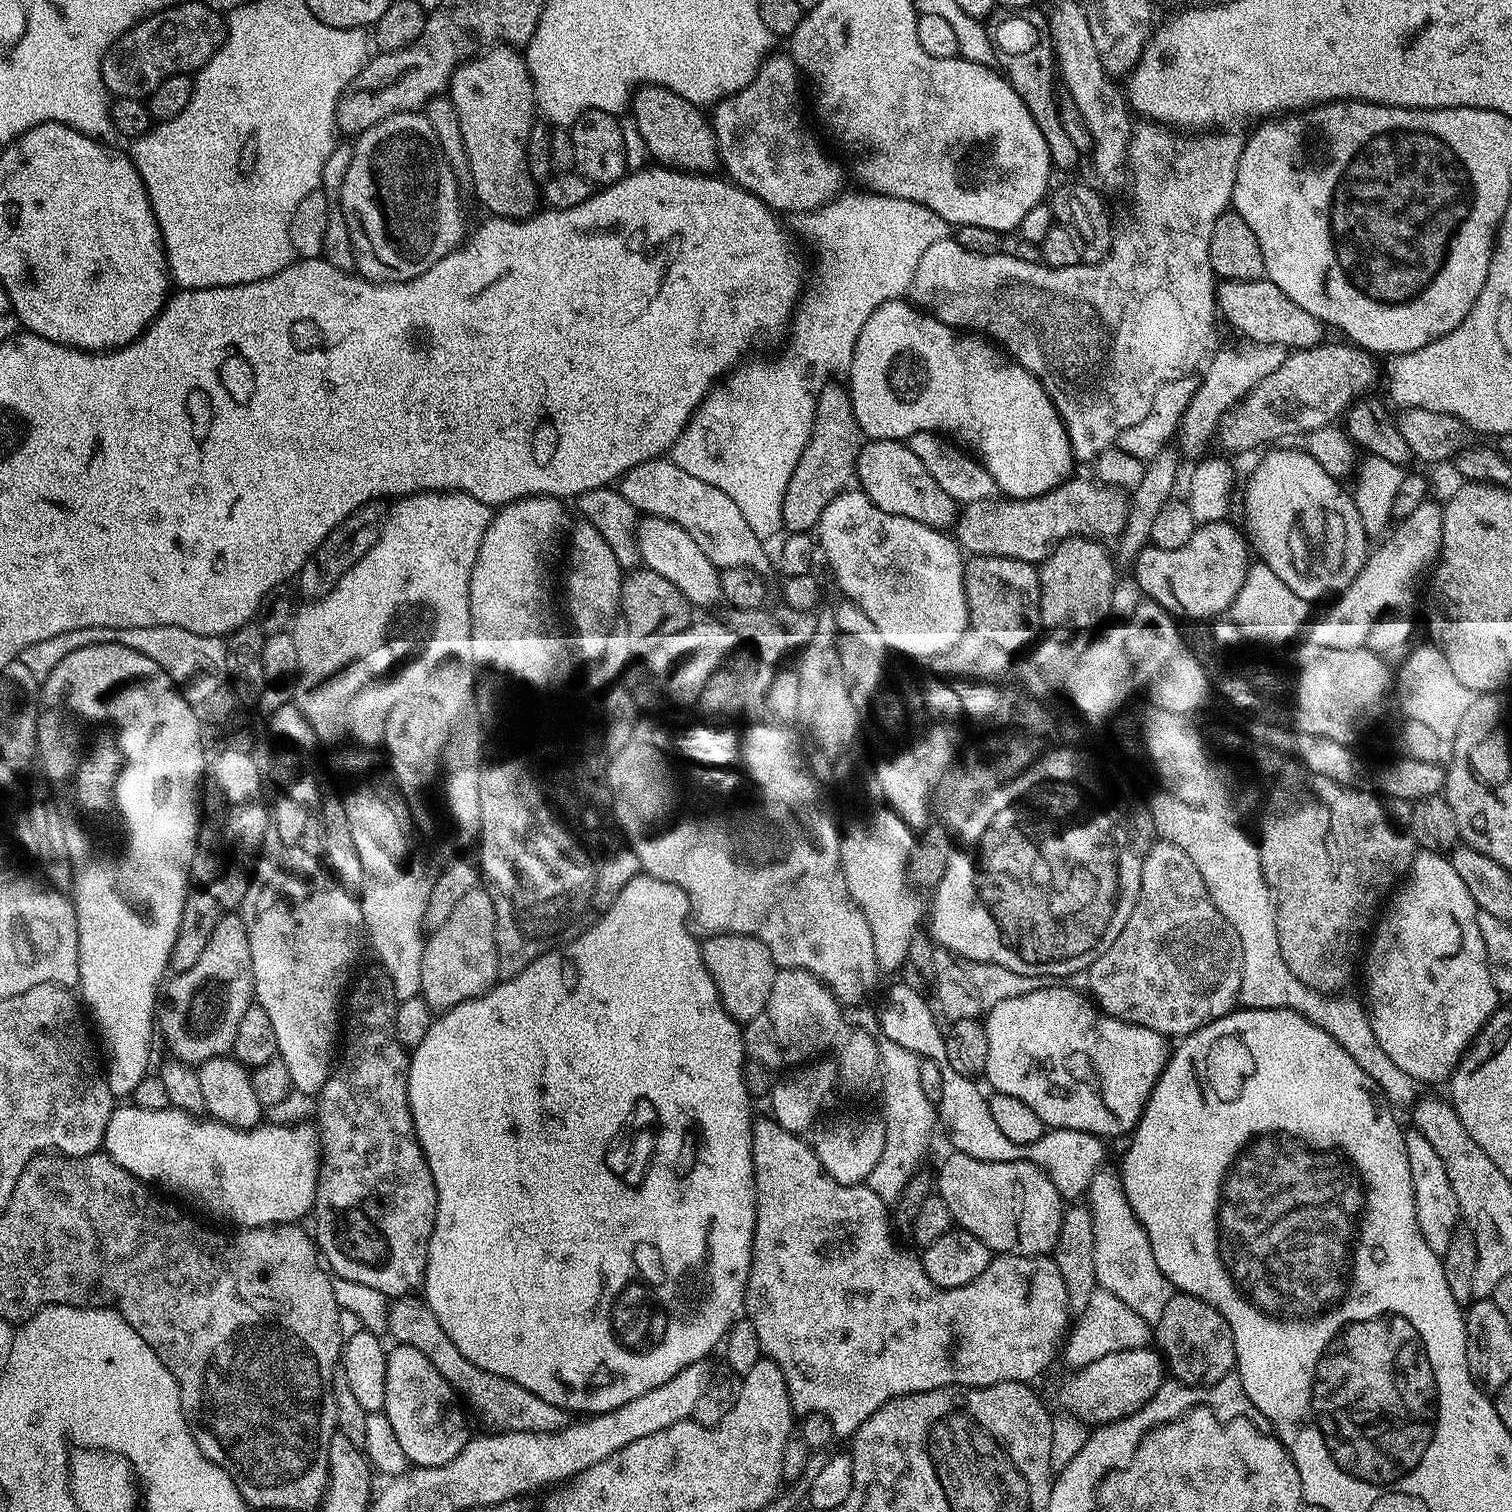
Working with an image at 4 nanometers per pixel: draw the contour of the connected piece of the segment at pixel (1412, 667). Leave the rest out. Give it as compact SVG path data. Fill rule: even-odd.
M1423 642L1404 660L1400 668L1400 676L1395 677L1394 684L1400 688L1400 708L1405 717L1414 722L1423 722L1446 741L1451 741L1458 734L1458 726L1462 726L1462 718L1466 718L1466 710L1470 710L1474 693L1450 670L1450 662L1446 662L1446 654L1438 650L1435 644Z

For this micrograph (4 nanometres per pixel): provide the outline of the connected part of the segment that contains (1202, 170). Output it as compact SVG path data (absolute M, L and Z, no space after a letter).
M1140 122L1133 127L1132 137L1128 143L1127 169L1130 173L1130 189L1132 188L1132 216L1136 221L1129 228L1124 228L1112 237L1112 249L1108 257L1099 262L1081 262L1065 268L1046 270L1043 263L1032 260L1019 260L1016 256L983 256L970 254L958 246L954 238L934 242L928 247L918 261L918 270L914 270L912 287L910 289L911 303L917 308L937 316L943 324L949 324L957 330L967 330L972 334L983 334L987 339L995 342L1017 364L1040 380L1046 394L1054 402L1058 414L1064 423L1068 441L1072 447L1073 457L1077 461L1095 461L1106 449L1113 447L1122 434L1130 426L1142 422L1146 414L1150 414L1150 406L1154 406L1154 394L1162 390L1166 382L1174 382L1183 376L1192 376L1195 368L1199 369L1209 355L1208 347L1212 344L1212 335L1216 332L1218 309L1216 306L1216 285L1211 266L1210 244L1211 234L1214 233L1214 224L1223 212L1229 211L1234 194L1234 178L1238 174L1238 162L1244 149L1245 137L1239 136L1236 130L1208 130L1203 134L1177 134L1167 127L1155 122Z

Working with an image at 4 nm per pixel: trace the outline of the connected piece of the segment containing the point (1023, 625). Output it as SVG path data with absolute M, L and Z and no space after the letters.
M1001 556L967 557L964 566L964 589L966 590L966 606L971 631L976 631L980 640L985 640L992 648L1001 648L1005 654L1031 649L1037 643L1042 632L1040 623L1040 574L1033 565L1022 562L1018 558L1002 558Z

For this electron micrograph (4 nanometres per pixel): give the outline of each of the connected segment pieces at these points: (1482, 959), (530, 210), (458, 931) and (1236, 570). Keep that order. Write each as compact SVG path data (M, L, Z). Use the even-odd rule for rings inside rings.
M1417 851L1395 895L1388 913L1379 917L1380 925L1378 920L1366 948L1368 961L1362 964L1364 992L1368 995L1366 1011L1378 1046L1410 1078L1428 1086L1451 1077L1485 1022L1496 1013L1502 997L1490 978L1474 898L1445 853Z
M512 46L489 47L457 68L446 92L452 97L454 110L458 110L458 126L462 130L468 169L472 174L470 187L489 208L492 216L503 216L505 220L527 220L538 208L538 184L528 169L526 147L530 130L538 116L538 97L534 94L532 75L523 55Z
M477 886L462 898L462 902L458 902L446 923L427 937L422 954L420 996L431 1009L447 1010L476 996L483 996L497 980L494 902L490 902L490 894L484 887Z
M1219 520L1218 522L1210 522L1209 524L1202 524L1196 527L1194 534L1190 534L1190 542L1186 542L1186 546L1178 546L1178 550L1162 550L1161 548L1155 546L1149 546L1142 549L1141 552L1137 554L1134 563L1131 565L1131 568L1133 567L1132 576L1136 579L1137 586L1144 591L1143 595L1147 597L1147 599L1155 601L1156 604L1162 605L1167 612L1171 612L1173 614L1181 614L1180 612L1185 612L1185 614L1192 620L1209 619L1208 621L1211 621L1213 618L1216 618L1211 618L1211 616L1216 616L1219 612L1227 613L1232 607L1234 598L1238 598L1238 590L1242 590L1242 582L1246 582L1246 574L1248 573L1250 567L1248 552L1250 556L1250 544L1246 539L1245 533L1241 531L1241 529L1239 532L1239 530L1232 525L1232 522L1229 522L1228 520Z

